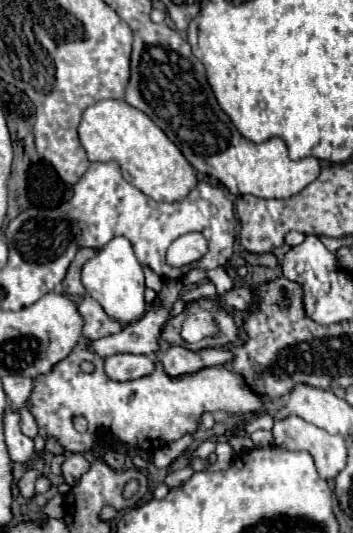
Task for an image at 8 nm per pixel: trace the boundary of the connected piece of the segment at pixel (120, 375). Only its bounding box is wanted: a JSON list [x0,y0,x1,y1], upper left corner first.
[104,354,154,382]

